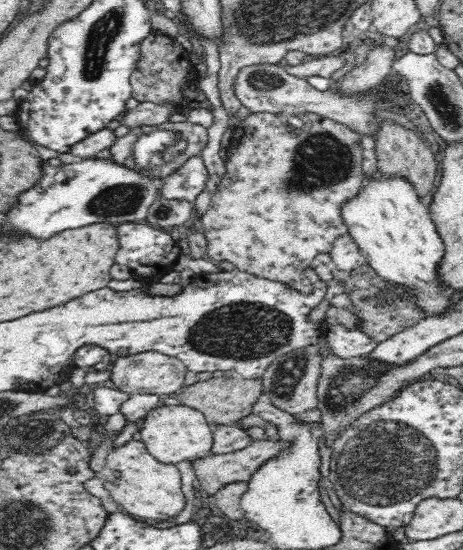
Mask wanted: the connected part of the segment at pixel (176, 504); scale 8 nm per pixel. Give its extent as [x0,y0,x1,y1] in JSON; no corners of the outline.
[102,437,186,520]

